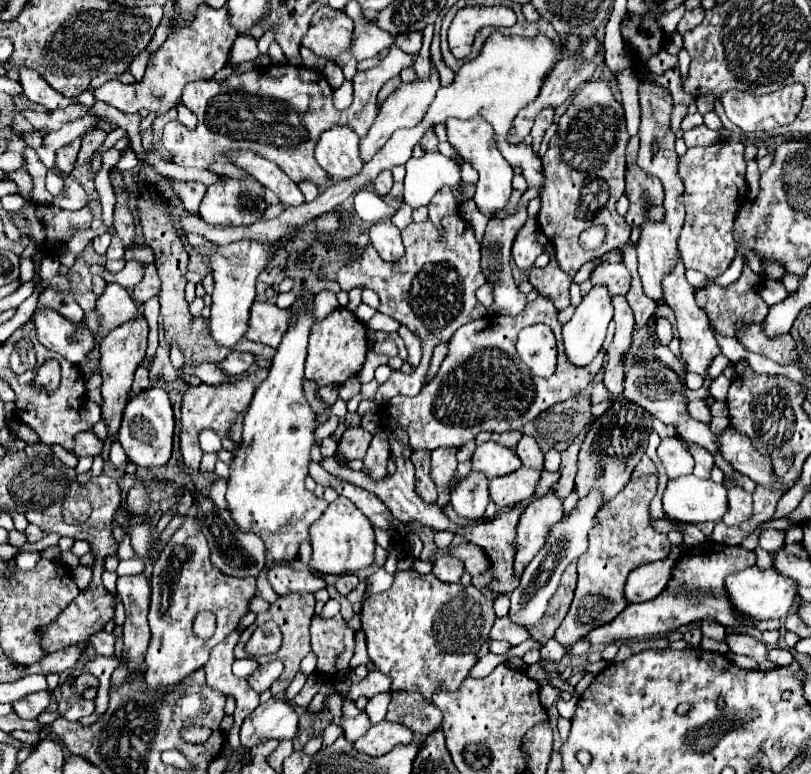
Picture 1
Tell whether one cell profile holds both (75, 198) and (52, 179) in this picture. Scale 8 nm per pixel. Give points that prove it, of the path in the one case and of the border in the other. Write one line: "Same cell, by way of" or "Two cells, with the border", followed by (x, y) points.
Two cells, with the border (54, 197), (60, 196), (66, 192), (66, 184), (64, 180), (65, 176)

